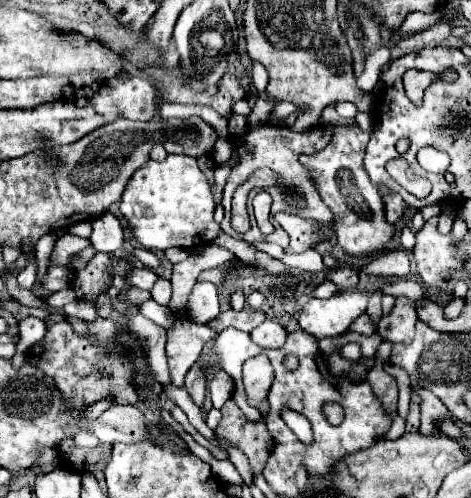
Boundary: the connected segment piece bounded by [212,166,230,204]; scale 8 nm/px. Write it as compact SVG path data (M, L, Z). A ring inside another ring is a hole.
M218 166L214 170L214 188L212 188L212 192L214 192L214 202L216 204L222 200L222 188L224 188L224 182L226 182L228 174L230 174L230 166Z

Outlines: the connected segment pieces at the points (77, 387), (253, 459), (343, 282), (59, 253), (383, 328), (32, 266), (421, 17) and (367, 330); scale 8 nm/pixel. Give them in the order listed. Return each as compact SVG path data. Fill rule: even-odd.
M116 304L116 310L110 318L98 318L94 324L90 324L90 336L86 338L76 336L72 332L72 326L64 320L48 324L48 332L40 342L42 354L36 366L56 380L56 386L64 394L64 400L74 408L96 404L106 396L110 396L114 404L140 402L140 394L132 384L132 362L114 342L118 324L124 322L124 310L126 304Z
M232 400L226 402L220 408L220 412L222 412L222 422L216 434L228 440L232 446L238 446L248 456L252 474L262 472L268 460L268 454L272 450L272 436L266 428L266 422L248 420Z
M342 266L342 268L332 268L326 272L326 278L332 280L336 284L338 290L348 290L348 288L356 288L360 278L358 278L358 272L348 268L348 266Z
M66 234L66 236L62 236L62 238L56 242L50 262L68 266L70 258L72 258L74 254L78 254L82 248L86 248L88 244L90 244L90 240L86 240L86 238L78 238L78 236L74 236L74 234Z
M396 296L388 316L380 320L380 336L384 342L410 344L414 338L414 326L418 322L416 304L406 296Z
M32 260L32 262L18 274L18 286L30 290L32 284L34 284L34 280L36 280L36 262Z
M436 10L436 12L432 12L432 14L414 12L414 14L410 14L410 16L404 20L404 24L402 24L402 28L400 28L400 30L402 30L402 36L416 34L416 32L420 32L420 30L424 30L424 28L436 24L440 18L442 18L442 10Z
M362 314L362 316L350 326L350 330L356 332L356 334L362 334L362 336L372 336L372 334L374 334L372 322L370 322L370 318L368 318L366 314Z

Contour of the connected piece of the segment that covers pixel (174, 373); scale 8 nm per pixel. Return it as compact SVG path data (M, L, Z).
M188 318L176 320L168 330L166 356L170 364L172 386L184 384L184 376L188 368L198 360L206 342L214 340L218 334L206 324L194 324Z

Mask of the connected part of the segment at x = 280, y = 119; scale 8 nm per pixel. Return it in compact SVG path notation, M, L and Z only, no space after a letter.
M280 102L276 108L274 108L274 112L272 112L272 124L278 124L278 126L284 126L284 118L286 116L290 116L292 112L296 112L296 104L288 104L288 102Z

